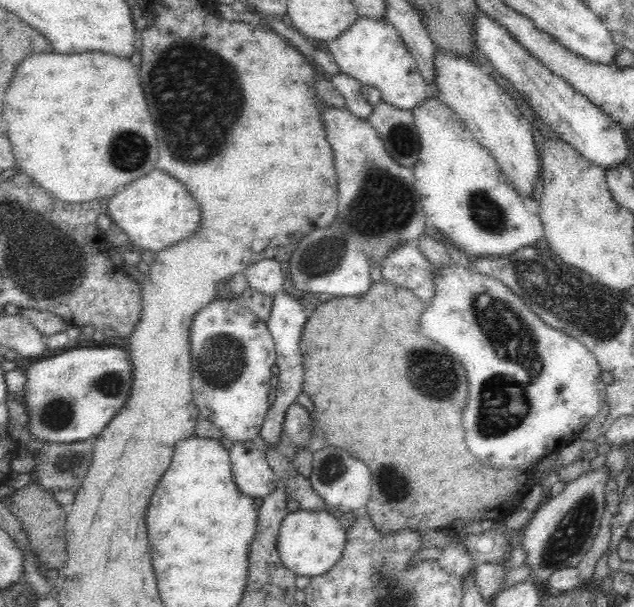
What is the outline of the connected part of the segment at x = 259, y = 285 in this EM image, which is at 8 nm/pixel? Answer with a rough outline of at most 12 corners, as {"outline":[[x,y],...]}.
{"outline":[[277,261],[249,265],[249,287],[274,295],[284,291],[285,275]]}

